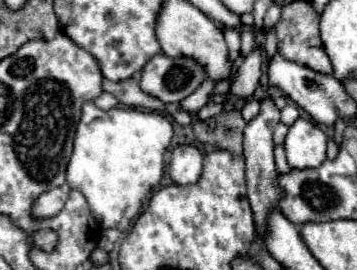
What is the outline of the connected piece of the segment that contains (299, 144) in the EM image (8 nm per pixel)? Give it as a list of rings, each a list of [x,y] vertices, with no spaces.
[[[298,118],[284,140],[290,168],[318,168],[326,160],[326,134],[312,120]]]

